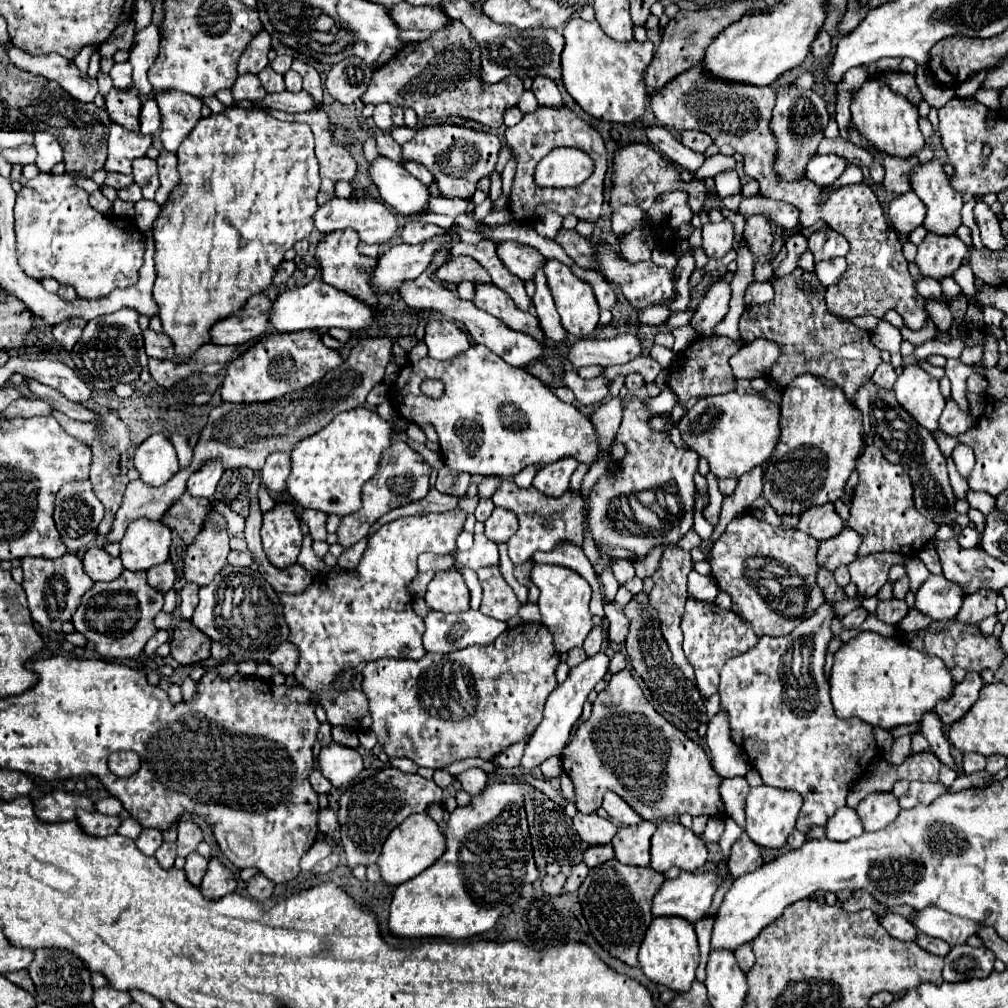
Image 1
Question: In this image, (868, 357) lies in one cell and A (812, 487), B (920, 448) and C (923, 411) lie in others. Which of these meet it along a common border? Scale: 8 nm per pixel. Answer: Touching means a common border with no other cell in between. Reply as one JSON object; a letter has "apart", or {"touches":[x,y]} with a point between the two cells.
{"A":{"touches":[824,380]},"B":{"touches":[859,386]},"C":"apart"}

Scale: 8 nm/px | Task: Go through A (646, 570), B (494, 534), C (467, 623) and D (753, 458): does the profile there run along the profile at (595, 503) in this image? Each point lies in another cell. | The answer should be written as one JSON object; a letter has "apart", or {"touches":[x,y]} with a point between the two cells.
{"A":{"touches":[649,551]},"B":{"touches":[515,517]},"C":"apart","D":{"touches":[695,451]}}

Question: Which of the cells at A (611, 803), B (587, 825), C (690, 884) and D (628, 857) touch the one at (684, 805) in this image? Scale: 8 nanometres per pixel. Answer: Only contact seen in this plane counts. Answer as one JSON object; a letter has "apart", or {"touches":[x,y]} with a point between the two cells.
{"A":{"touches":[623,799]},"B":{"touches":[587,813]},"C":"apart","D":{"touches":[649,819]}}

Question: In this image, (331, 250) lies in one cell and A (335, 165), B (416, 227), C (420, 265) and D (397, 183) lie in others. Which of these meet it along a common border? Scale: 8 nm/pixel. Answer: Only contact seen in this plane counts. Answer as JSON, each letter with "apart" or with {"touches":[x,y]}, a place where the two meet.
{"A":"apart","B":"apart","C":{"touches":[371,272]},"D":"apart"}

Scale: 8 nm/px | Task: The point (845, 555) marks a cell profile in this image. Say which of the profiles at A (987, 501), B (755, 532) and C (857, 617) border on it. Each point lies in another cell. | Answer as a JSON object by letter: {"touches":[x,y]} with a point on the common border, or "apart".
{"A":"apart","B":{"touches":[816,555]},"C":"apart"}

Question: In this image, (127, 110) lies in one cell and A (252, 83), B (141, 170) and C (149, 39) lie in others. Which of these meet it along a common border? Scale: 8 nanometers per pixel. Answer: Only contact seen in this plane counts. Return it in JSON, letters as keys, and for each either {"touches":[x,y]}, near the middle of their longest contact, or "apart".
{"A":"apart","B":"apart","C":{"touches":[138,93]}}

